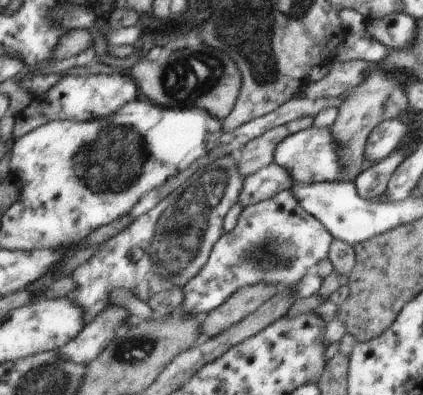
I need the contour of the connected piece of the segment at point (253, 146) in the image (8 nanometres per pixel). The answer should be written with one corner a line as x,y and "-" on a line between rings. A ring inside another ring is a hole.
305,116
304,118
293,120
288,124
271,128
243,144
243,147
240,147
236,154
239,175
243,177
243,182
247,177
272,162
272,153
279,141
284,140
295,132
311,127
312,119

